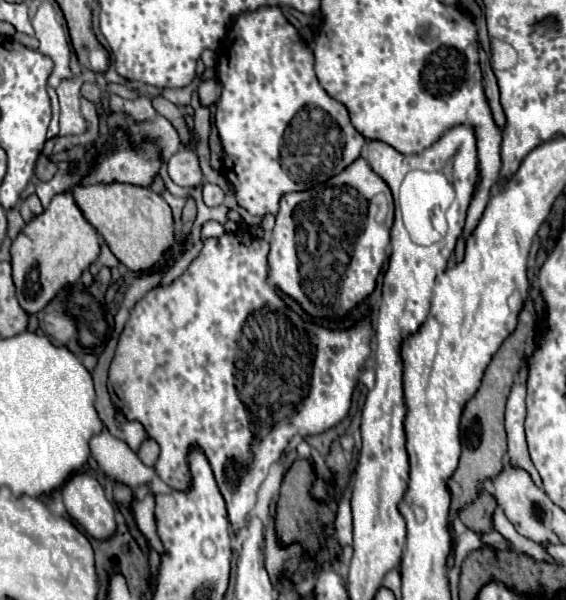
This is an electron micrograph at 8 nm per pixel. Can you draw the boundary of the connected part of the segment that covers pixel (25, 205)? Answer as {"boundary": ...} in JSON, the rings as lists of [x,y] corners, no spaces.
{"boundary":[[[30,194],[22,204],[20,204],[20,214],[26,222],[30,222],[34,216],[38,216],[42,212],[42,204],[40,204],[40,198],[36,194]]]}

